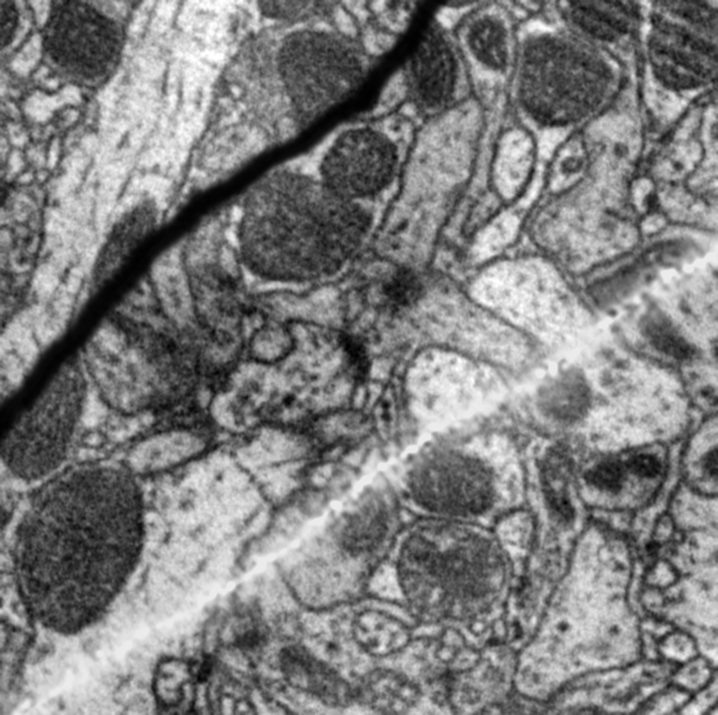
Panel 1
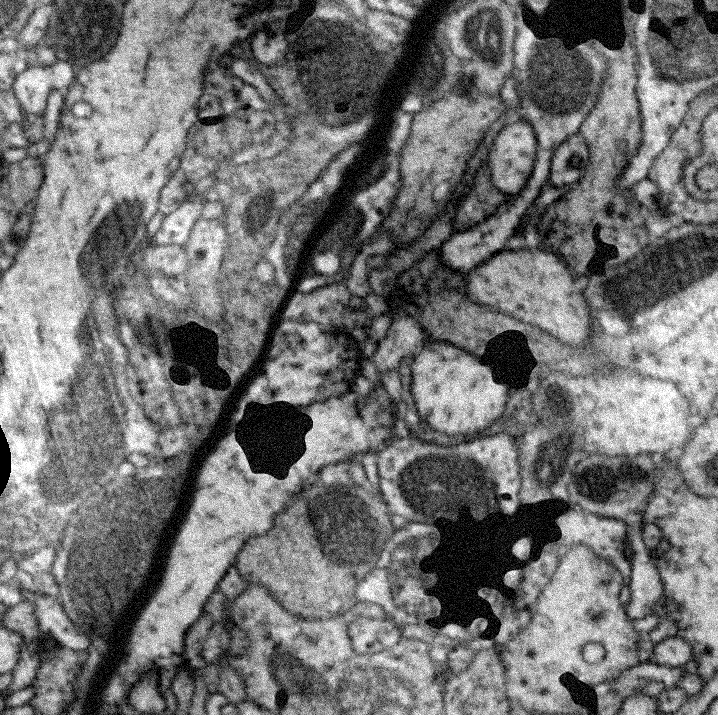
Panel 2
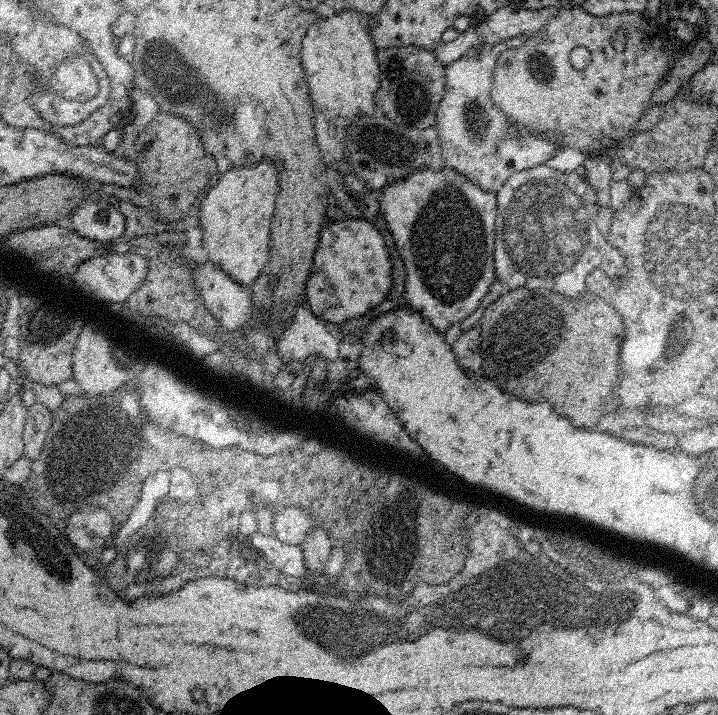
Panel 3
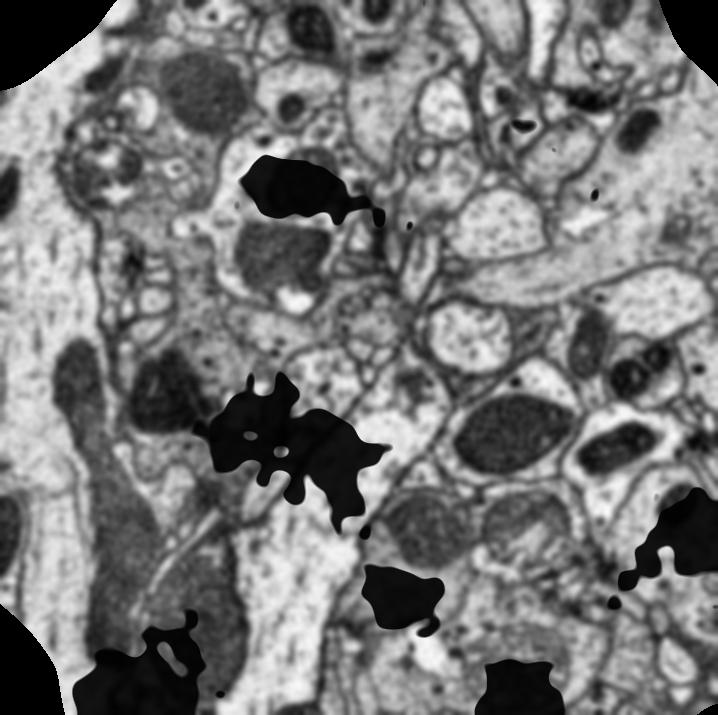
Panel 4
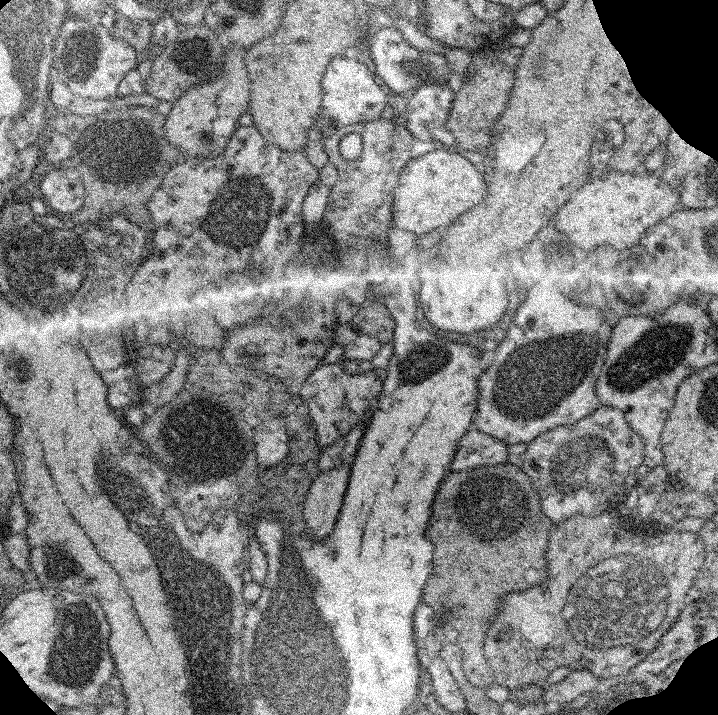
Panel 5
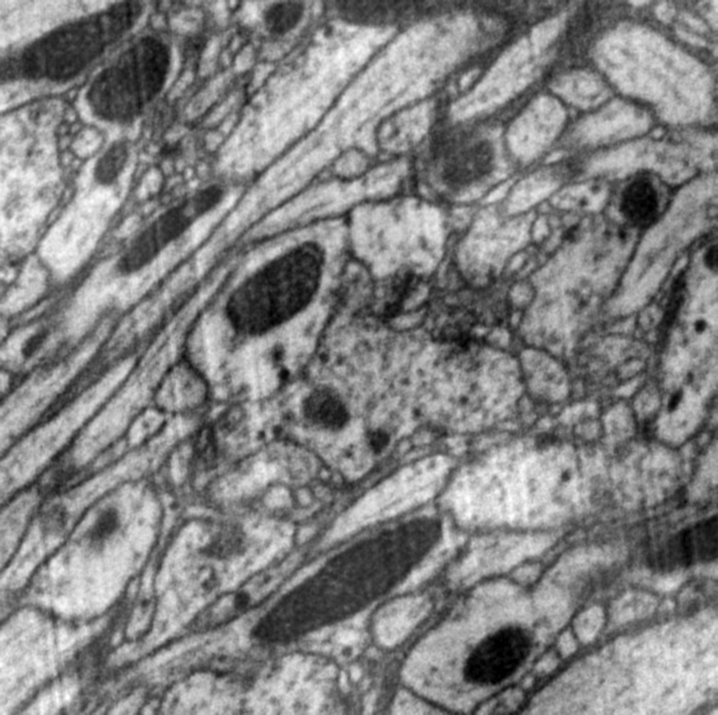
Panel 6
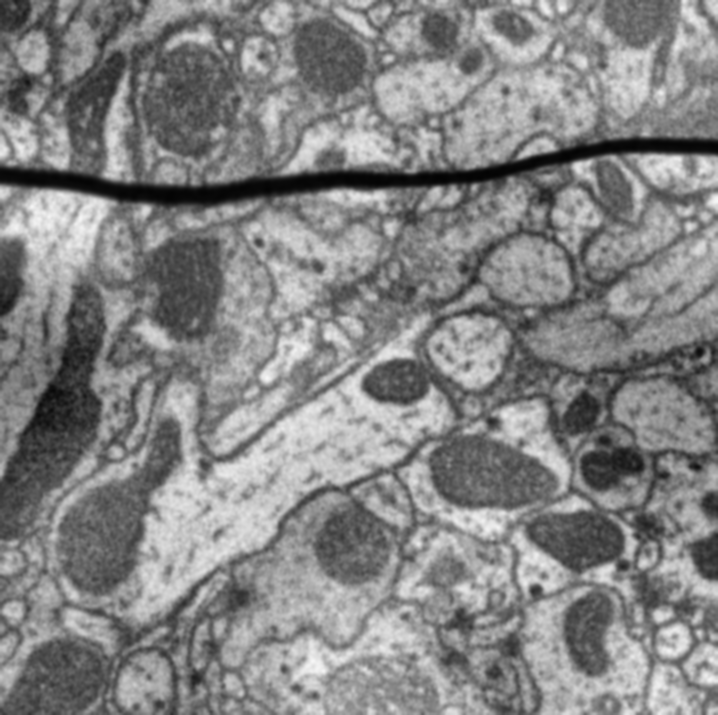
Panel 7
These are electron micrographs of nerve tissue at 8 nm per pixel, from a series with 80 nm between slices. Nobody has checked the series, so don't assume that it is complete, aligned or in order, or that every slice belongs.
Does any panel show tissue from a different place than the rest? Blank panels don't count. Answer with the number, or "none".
6

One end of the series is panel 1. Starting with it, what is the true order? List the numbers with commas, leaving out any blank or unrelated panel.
1, 2, 3, 4, 5, 7

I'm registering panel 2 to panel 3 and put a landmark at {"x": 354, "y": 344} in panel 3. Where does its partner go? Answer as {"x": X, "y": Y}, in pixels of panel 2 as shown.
{"x": 390, "y": 375}

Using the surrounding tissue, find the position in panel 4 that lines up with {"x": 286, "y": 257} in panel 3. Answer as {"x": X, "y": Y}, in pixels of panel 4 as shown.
{"x": 474, "y": 280}

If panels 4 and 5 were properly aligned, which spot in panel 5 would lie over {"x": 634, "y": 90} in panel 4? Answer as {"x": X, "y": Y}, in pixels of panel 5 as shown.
{"x": 527, "y": 18}

